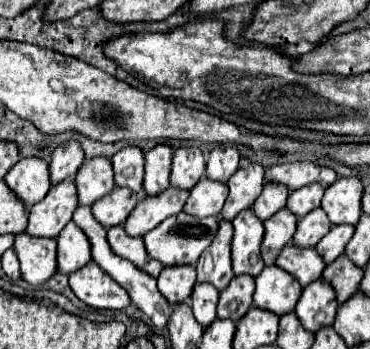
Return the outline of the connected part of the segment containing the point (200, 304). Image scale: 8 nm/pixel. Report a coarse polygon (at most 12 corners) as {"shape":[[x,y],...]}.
{"shape":[[195,284],[191,308],[207,328],[215,316],[219,292],[213,284]]}

